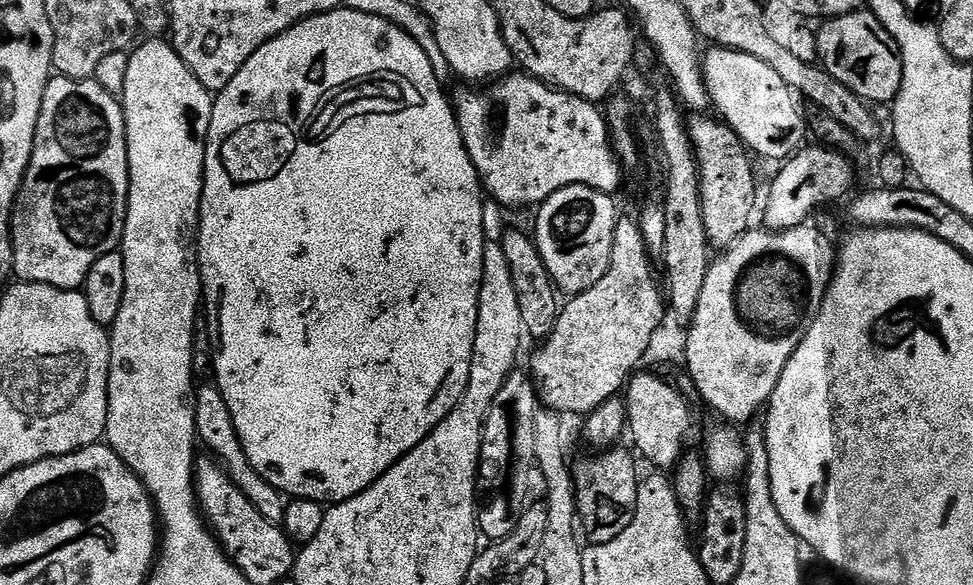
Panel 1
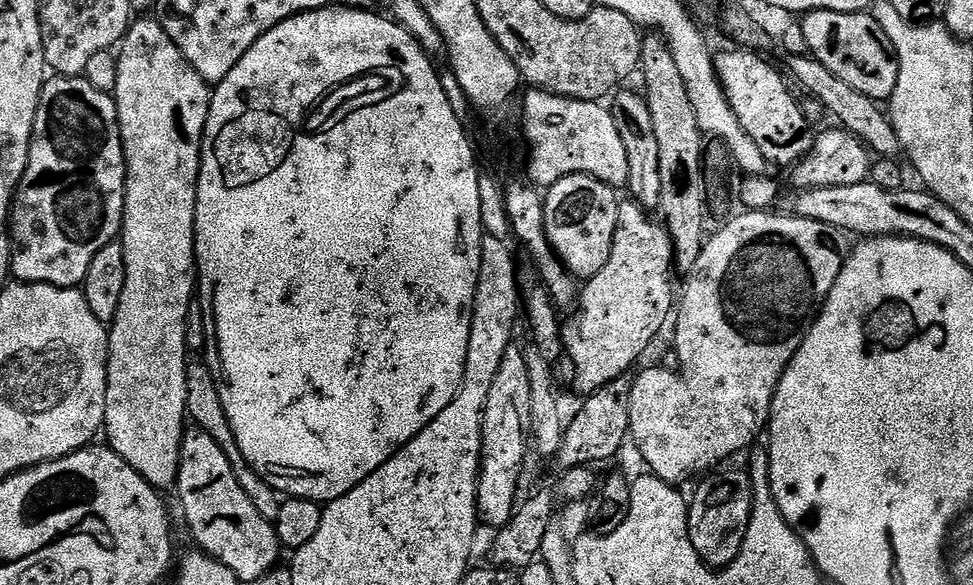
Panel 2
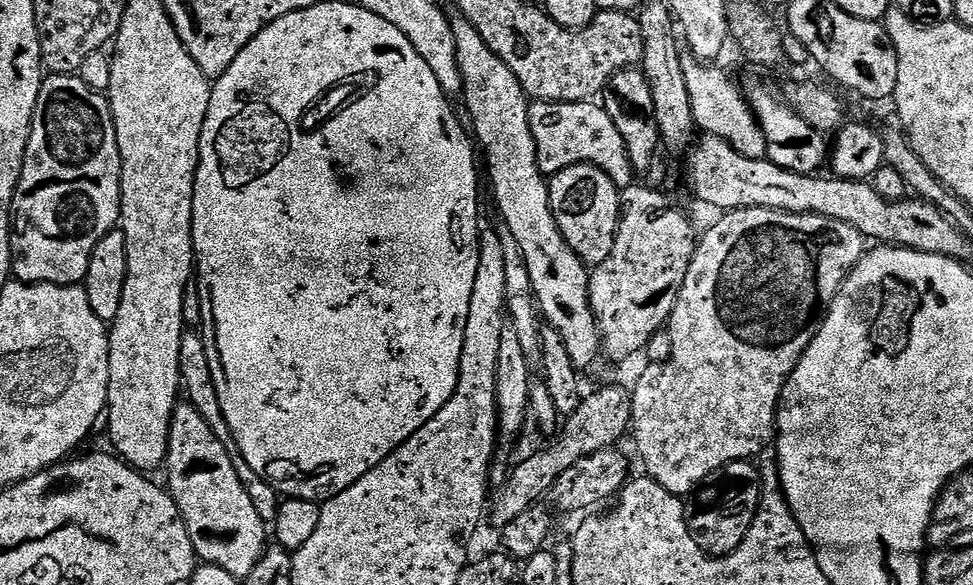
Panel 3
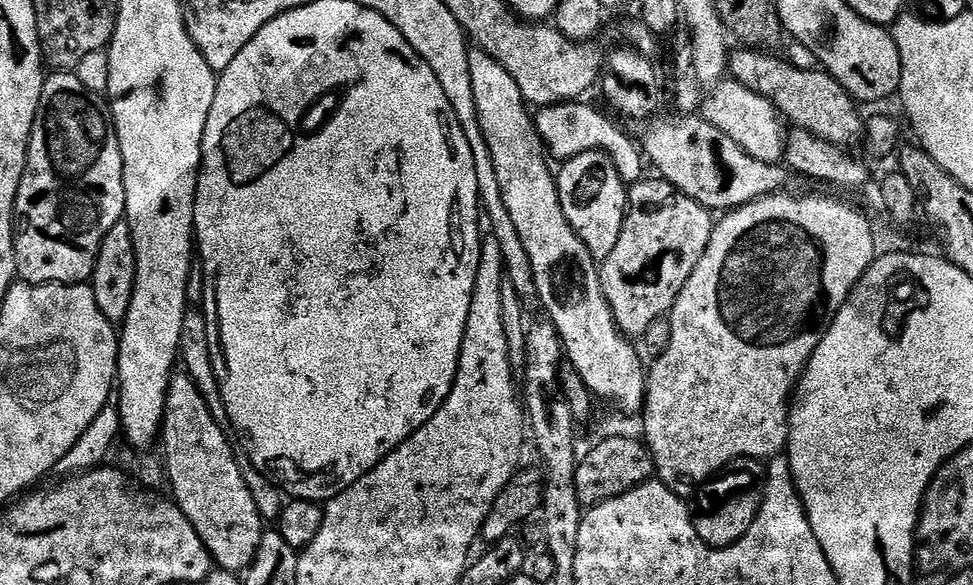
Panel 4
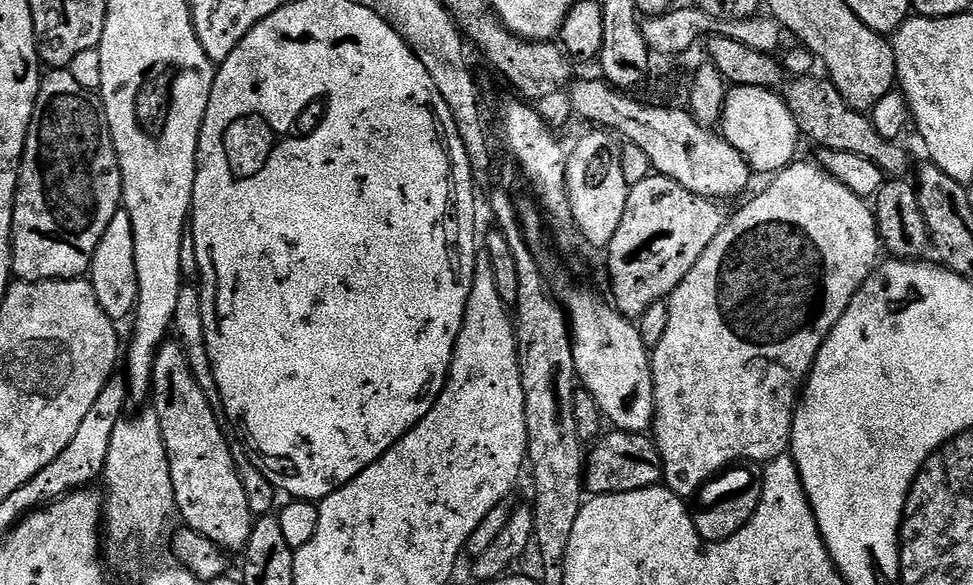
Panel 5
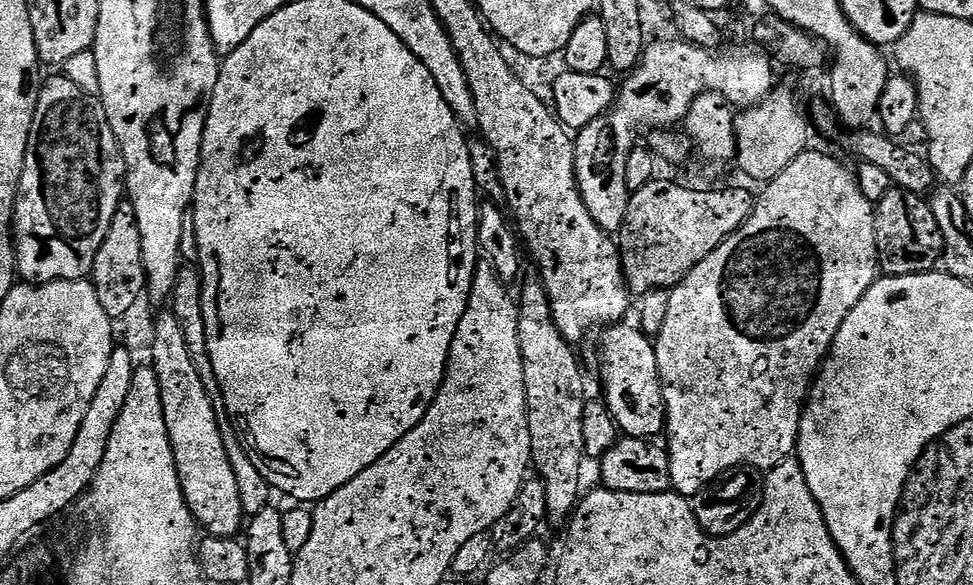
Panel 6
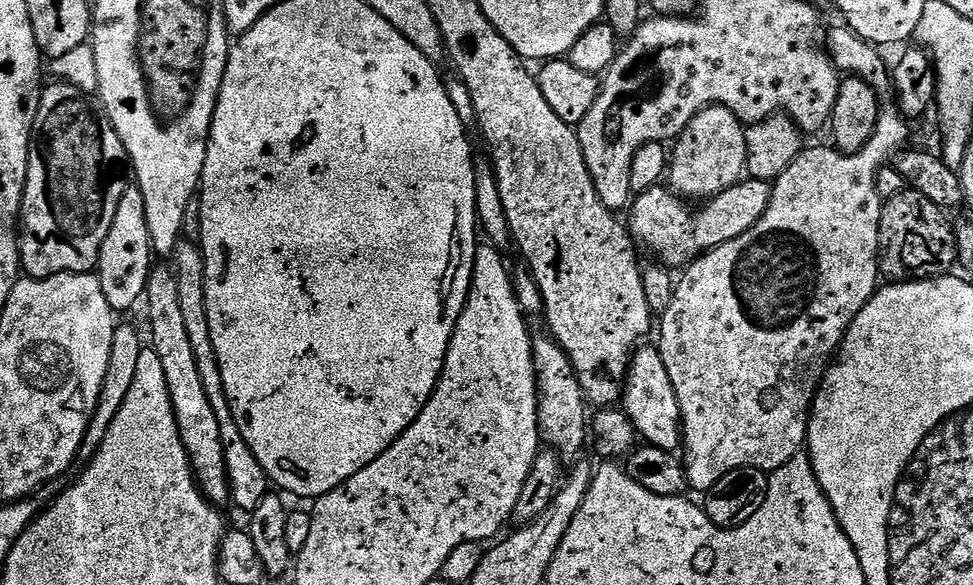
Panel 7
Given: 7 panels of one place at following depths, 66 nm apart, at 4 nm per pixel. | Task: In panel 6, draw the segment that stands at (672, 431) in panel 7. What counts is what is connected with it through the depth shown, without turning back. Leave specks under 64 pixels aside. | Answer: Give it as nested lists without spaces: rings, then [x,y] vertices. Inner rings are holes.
[[[621,322],[611,325],[604,336],[604,393],[602,399],[608,406],[608,412],[616,422],[617,429],[624,436],[642,436],[656,438],[665,431],[666,413],[664,410],[665,387],[660,382],[656,346],[650,337],[635,323]]]

